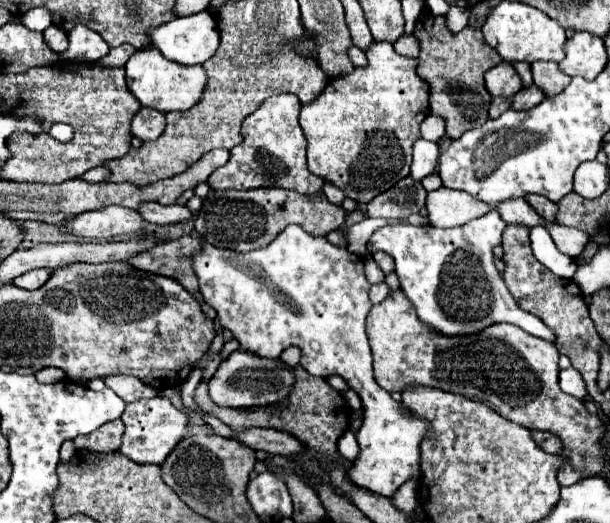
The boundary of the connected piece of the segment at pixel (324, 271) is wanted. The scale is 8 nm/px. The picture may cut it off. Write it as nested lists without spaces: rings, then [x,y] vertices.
[[[290,224],[266,248],[244,254],[228,248],[216,248],[212,244],[202,244],[192,258],[192,268],[196,272],[204,302],[218,312],[220,326],[232,332],[242,350],[250,350],[266,358],[280,358],[280,354],[288,346],[298,346],[302,352],[302,368],[306,368],[312,376],[340,376],[360,396],[362,426],[354,434],[360,446],[360,454],[348,468],[348,480],[352,484],[392,498],[406,480],[418,474],[420,442],[426,436],[428,424],[412,416],[406,406],[394,402],[392,396],[374,380],[372,358],[368,356],[368,338],[364,330],[366,316],[372,308],[372,302],[368,298],[370,282],[364,276],[364,262],[360,256],[348,252],[346,248],[330,244],[326,236],[312,236],[302,226]]]

